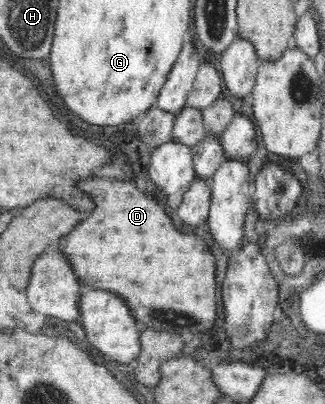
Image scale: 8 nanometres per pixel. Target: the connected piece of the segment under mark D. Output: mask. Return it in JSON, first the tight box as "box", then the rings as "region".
{"box":[60,178,220,335],"region":[[[94,178],[80,180],[78,184],[96,202],[97,209],[92,220],[80,222],[68,236],[60,238],[60,250],[64,251],[65,258],[81,283],[86,288],[102,289],[120,295],[132,308],[132,315],[141,327],[178,335],[214,329],[220,316],[220,298],[216,282],[218,262],[212,253],[210,242],[192,230],[184,232],[178,229],[158,196],[152,191],[140,190],[129,179]]]}

